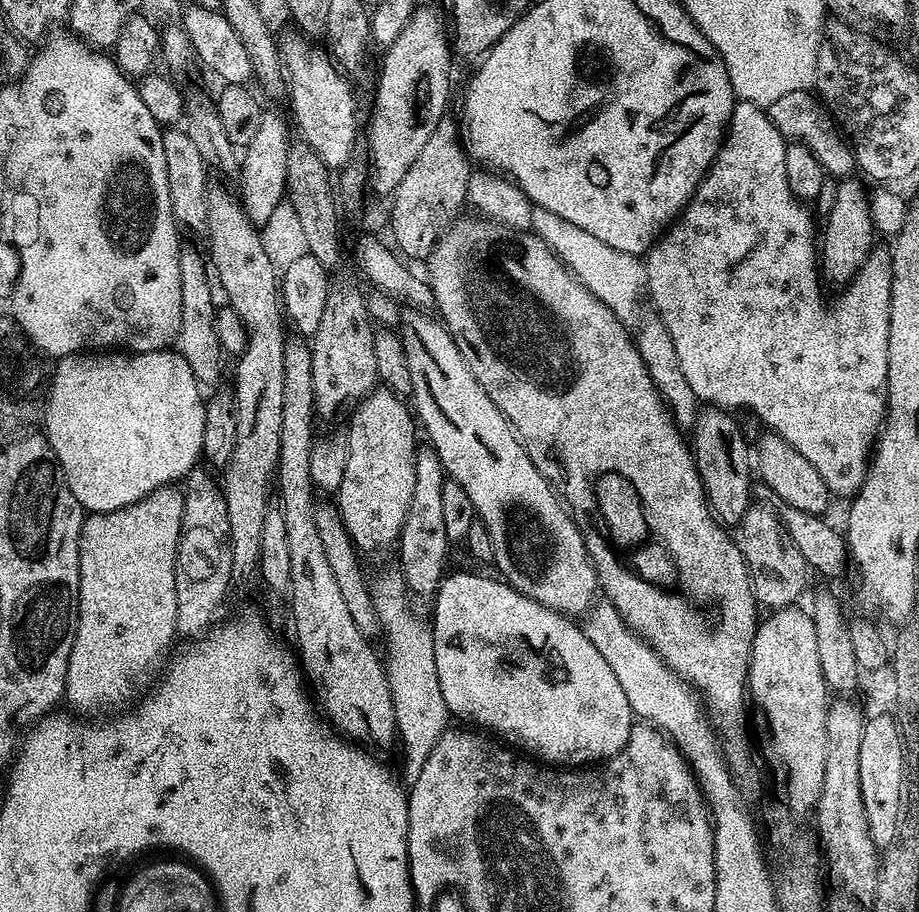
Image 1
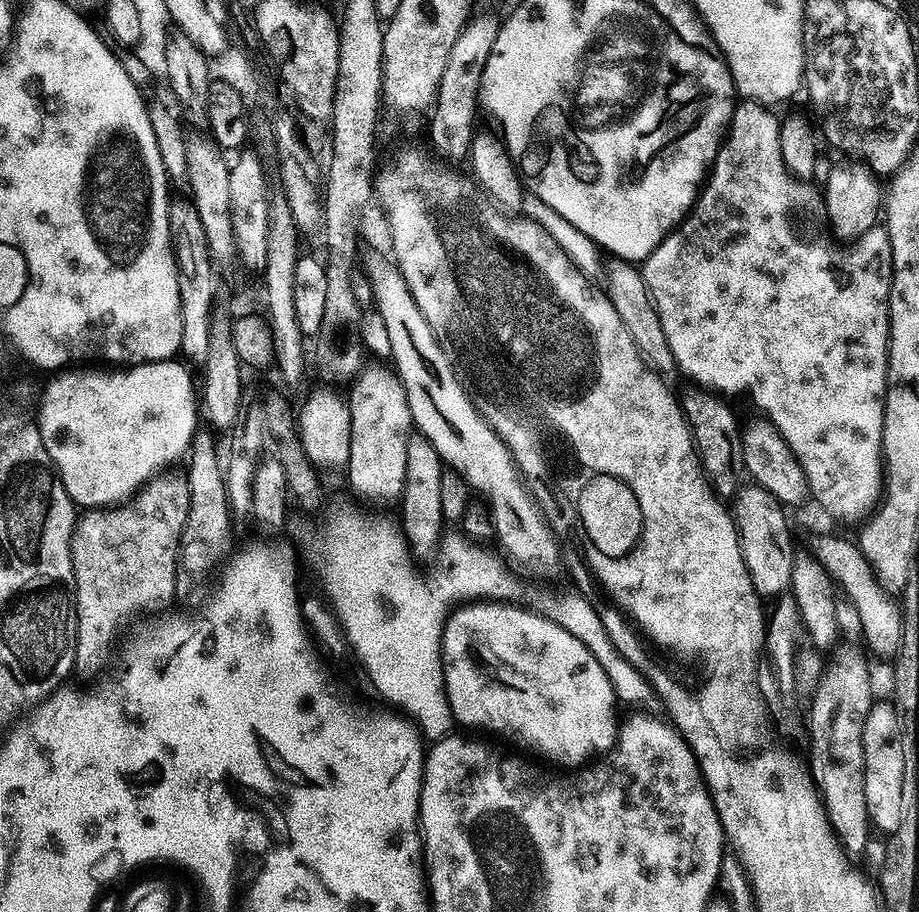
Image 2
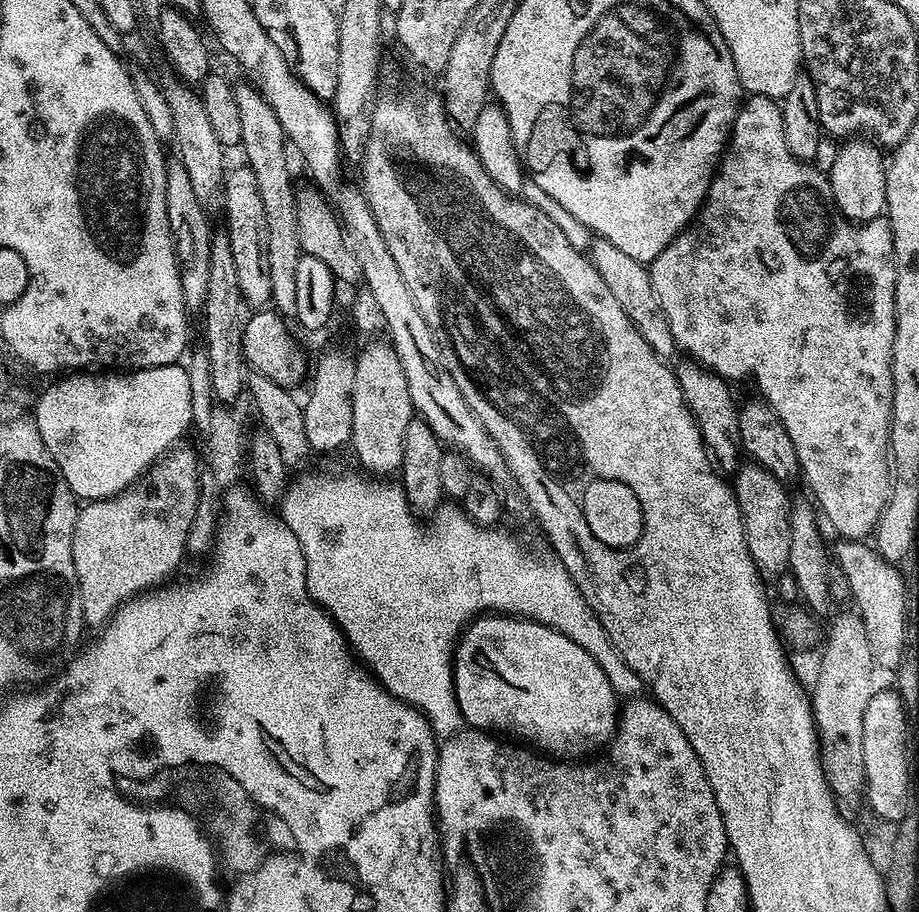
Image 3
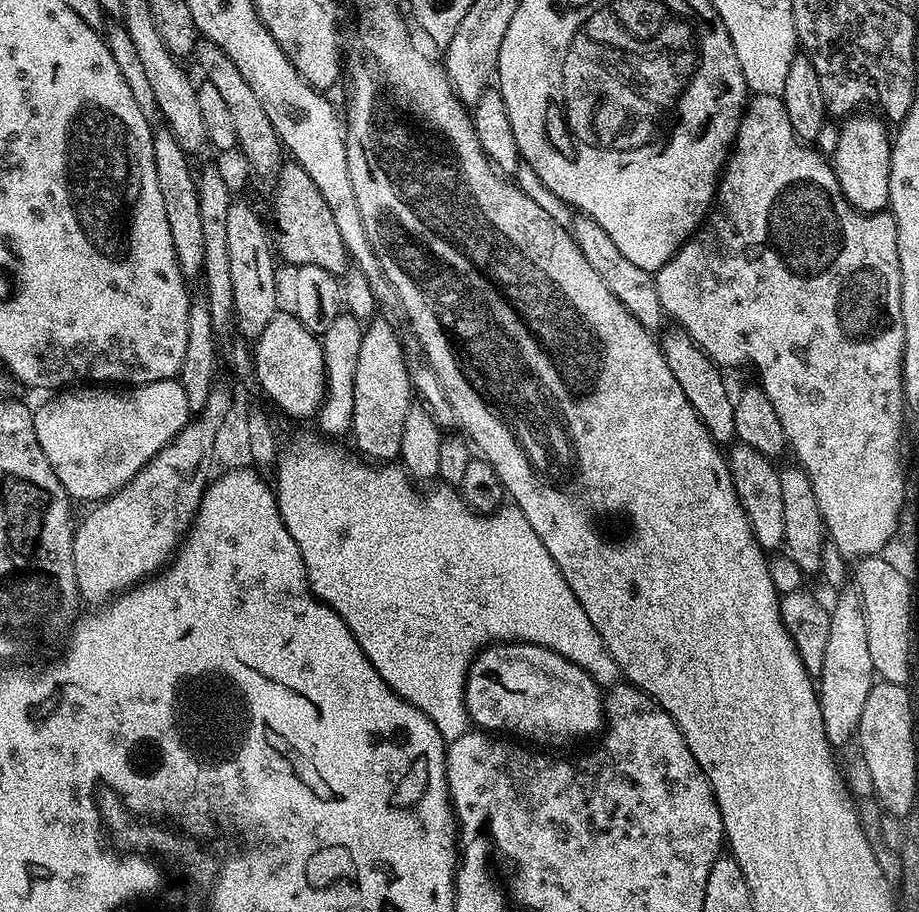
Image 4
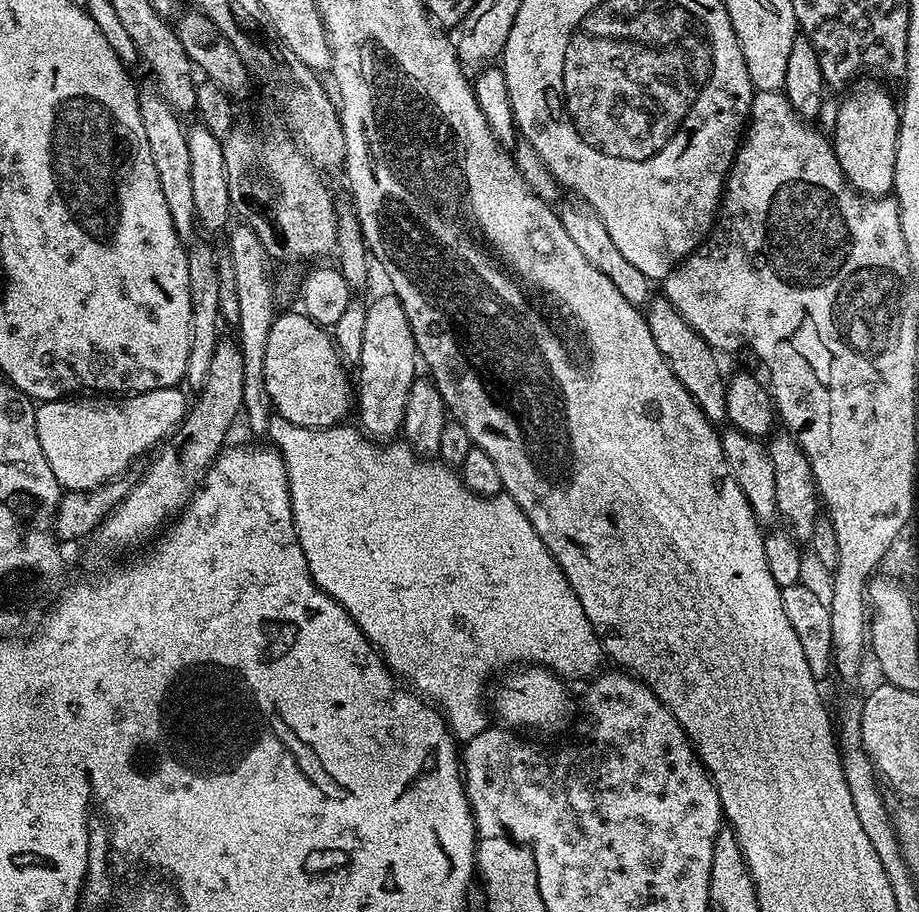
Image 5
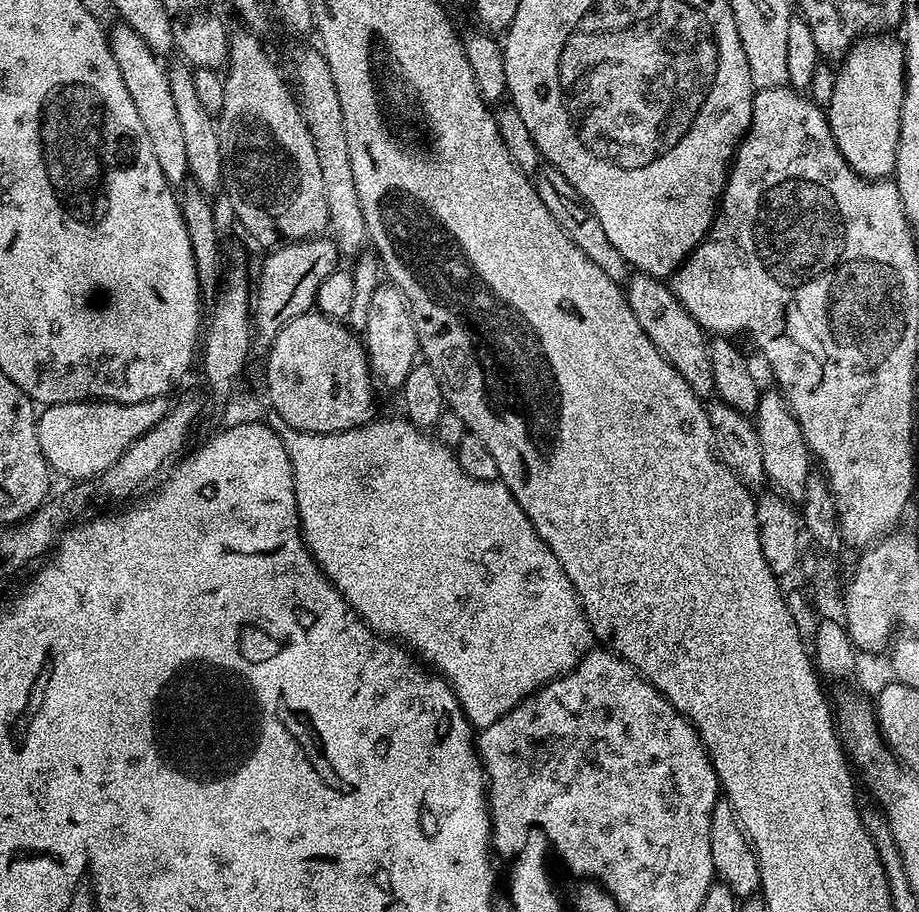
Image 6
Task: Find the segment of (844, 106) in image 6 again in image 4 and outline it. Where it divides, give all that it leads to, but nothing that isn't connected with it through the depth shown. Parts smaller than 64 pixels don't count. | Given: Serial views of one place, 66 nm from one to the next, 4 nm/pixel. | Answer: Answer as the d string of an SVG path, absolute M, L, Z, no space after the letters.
M853 114L839 125L837 149L830 155L830 160L836 169L842 194L850 206L860 212L871 214L888 208L892 140L887 127L889 125L876 114Z

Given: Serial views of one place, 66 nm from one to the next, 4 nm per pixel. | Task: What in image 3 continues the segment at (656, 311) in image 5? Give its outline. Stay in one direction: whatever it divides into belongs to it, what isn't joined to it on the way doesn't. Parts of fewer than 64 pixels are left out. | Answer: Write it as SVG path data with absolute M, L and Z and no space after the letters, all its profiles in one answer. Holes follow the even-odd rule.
M695 362L675 365L676 381L680 383L680 389L684 395L686 406L698 426L698 430L704 439L704 446L708 455L712 457L715 467L721 473L732 474L742 464L742 449L740 435L738 434L738 418L740 408L732 397L729 381L723 376L717 376ZM741 456L741 460L740 460Z

